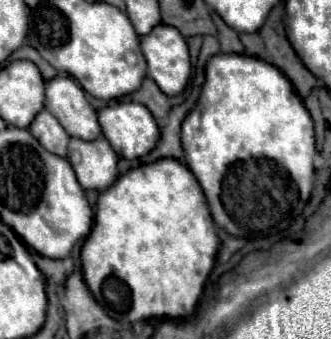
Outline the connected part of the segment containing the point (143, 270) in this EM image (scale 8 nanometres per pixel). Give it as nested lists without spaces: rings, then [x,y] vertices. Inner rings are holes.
[[[165,158],[129,170],[127,174],[119,176],[111,188],[99,192],[95,226],[81,248],[83,276],[95,300],[115,320],[137,322],[169,314],[171,318],[185,318],[195,310],[195,304],[203,292],[203,284],[213,268],[217,248],[219,236],[215,222],[195,176],[179,160]],[[195,204],[203,208],[203,220],[199,220],[199,212],[191,212]]]

